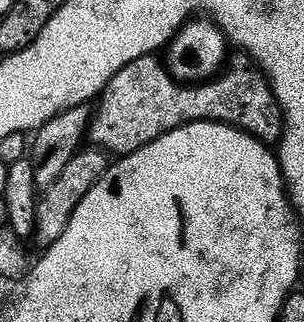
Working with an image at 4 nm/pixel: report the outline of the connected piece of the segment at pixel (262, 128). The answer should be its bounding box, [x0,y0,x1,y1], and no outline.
[88,54,285,158]

